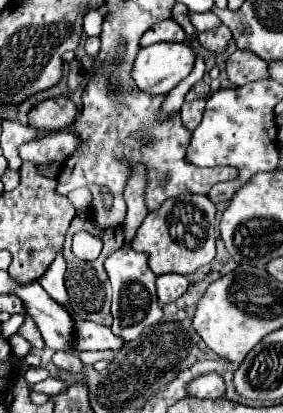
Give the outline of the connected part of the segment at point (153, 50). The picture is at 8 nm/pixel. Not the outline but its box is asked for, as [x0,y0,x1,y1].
[131,42,195,96]

